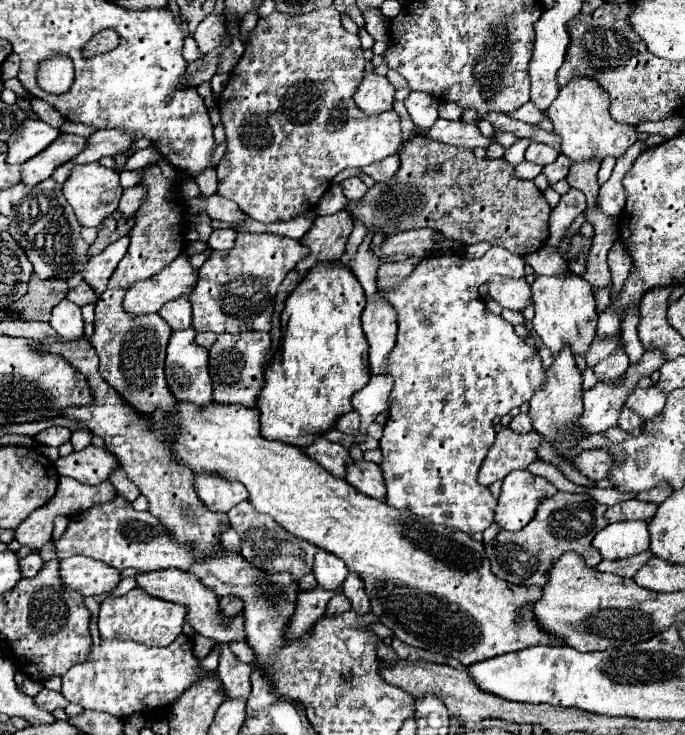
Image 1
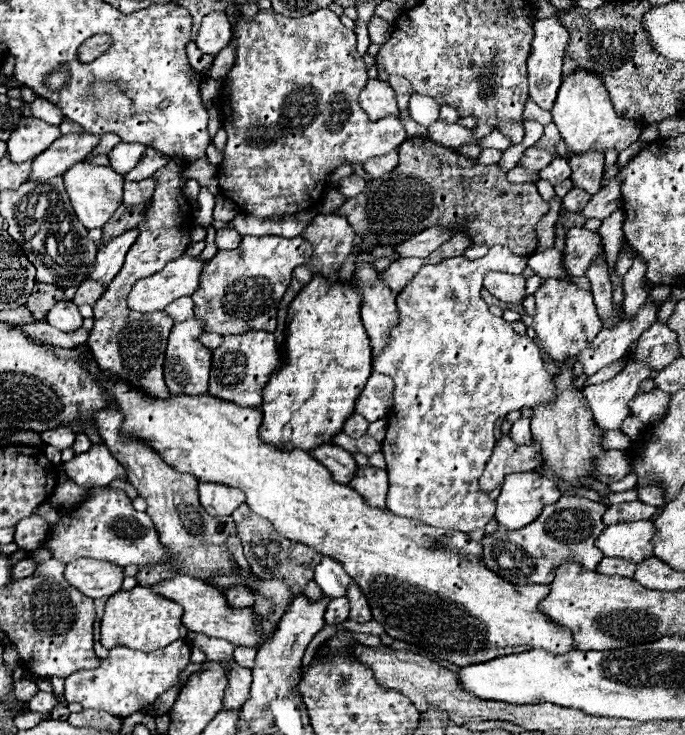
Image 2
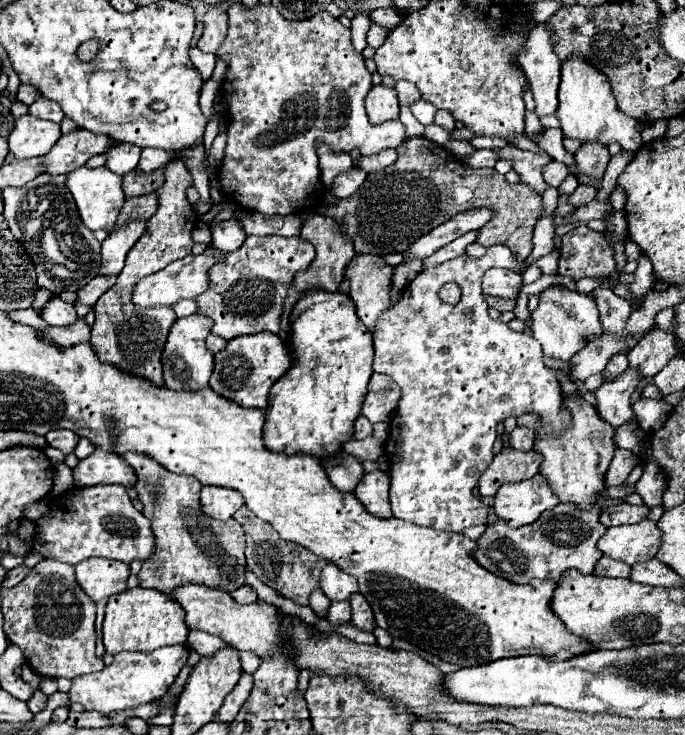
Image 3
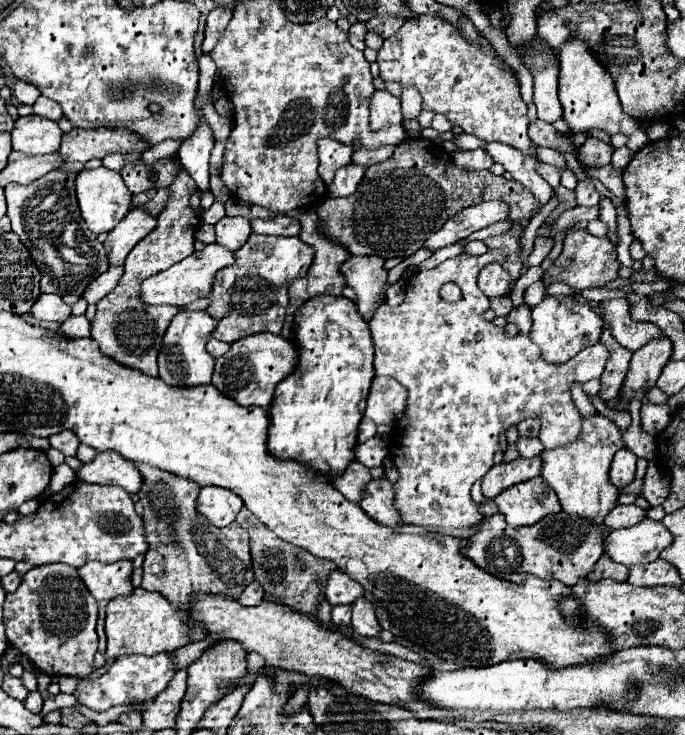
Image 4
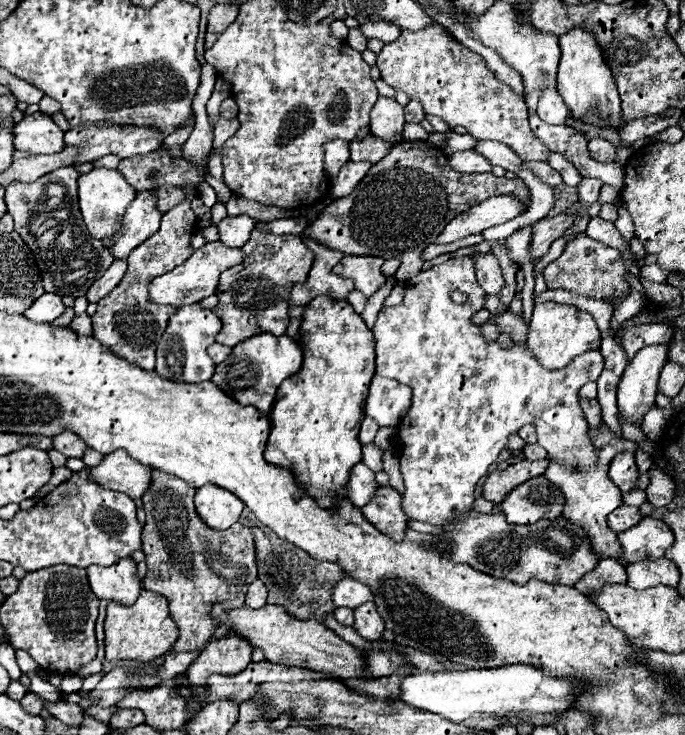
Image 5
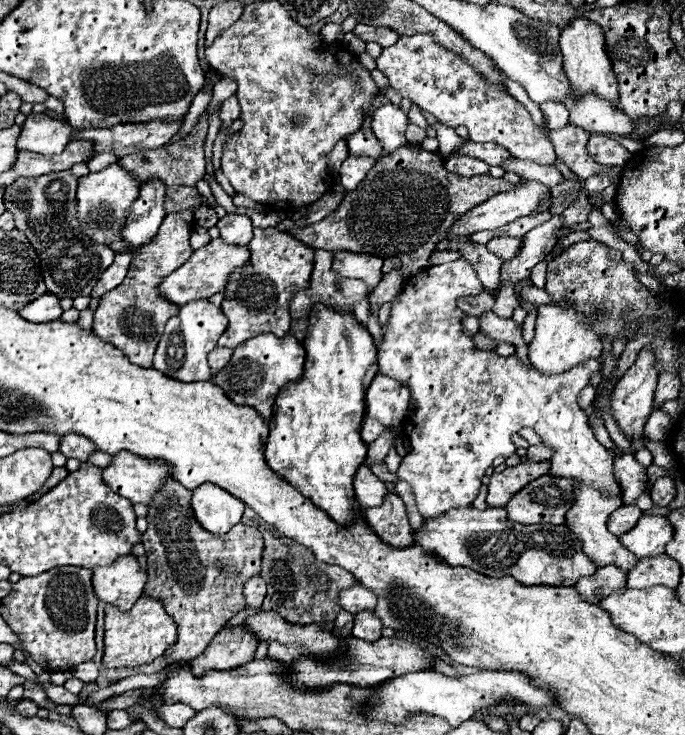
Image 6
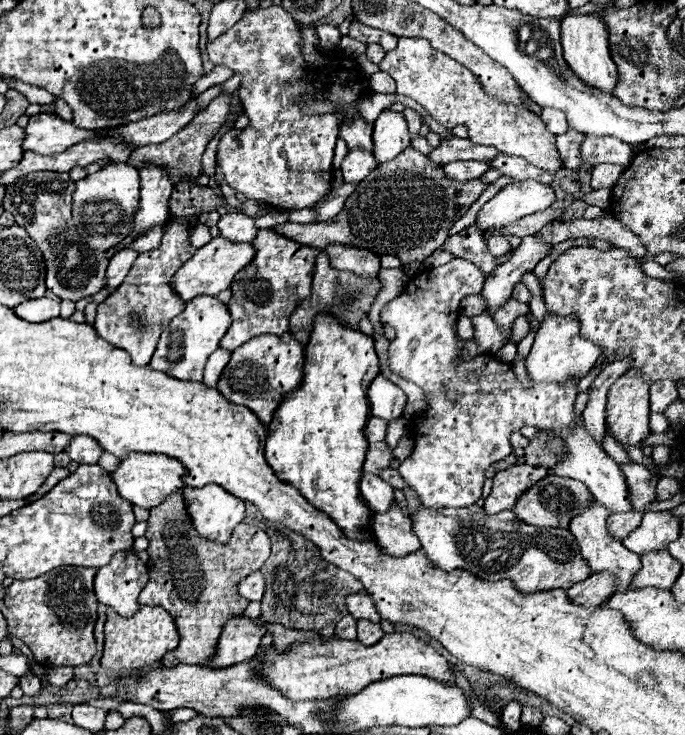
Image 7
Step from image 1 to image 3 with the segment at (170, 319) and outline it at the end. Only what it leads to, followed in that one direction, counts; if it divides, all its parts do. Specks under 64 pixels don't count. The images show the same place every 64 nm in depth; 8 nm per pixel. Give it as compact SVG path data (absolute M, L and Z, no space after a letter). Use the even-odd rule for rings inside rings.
M182 300L174 306L174 310L176 310L178 318L186 318L186 316L192 316L198 312L198 304L196 304L196 300L186 300L186 302Z

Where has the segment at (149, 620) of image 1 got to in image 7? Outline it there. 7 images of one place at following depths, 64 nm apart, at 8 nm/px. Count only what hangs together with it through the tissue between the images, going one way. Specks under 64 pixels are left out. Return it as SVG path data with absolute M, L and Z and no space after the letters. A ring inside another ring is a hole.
M140 606L134 618L122 618L114 612L114 608L108 608L104 636L106 636L104 654L102 654L100 664L110 670L152 666L154 662L162 660L166 652L178 646L178 632L172 622L172 616L164 608L152 608L152 606Z

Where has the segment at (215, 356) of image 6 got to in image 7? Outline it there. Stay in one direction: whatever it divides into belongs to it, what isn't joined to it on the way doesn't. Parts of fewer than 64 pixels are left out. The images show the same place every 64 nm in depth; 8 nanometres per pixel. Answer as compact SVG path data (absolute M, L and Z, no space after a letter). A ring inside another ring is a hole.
M218 348L212 356L210 356L210 360L206 362L206 368L204 368L204 384L208 386L208 388L218 388L218 380L220 380L220 376L222 376L222 370L224 370L224 366L228 364L228 360L230 360L230 350L224 350L224 348Z

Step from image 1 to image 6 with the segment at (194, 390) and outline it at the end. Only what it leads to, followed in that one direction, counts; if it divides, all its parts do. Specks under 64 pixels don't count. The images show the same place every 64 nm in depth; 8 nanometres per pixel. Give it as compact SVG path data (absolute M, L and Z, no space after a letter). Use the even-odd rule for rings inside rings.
M206 298L188 302L180 308L180 314L170 318L164 334L160 338L160 344L154 354L154 370L160 370L162 374L180 380L180 382L200 382L210 378L210 368L208 368L208 352L216 348L218 338L222 332L228 328L228 318L224 312L220 312L220 306L210 304Z

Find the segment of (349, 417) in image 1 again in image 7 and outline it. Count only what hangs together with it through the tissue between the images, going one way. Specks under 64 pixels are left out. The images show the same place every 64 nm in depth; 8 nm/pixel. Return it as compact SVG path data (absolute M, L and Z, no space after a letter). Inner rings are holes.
M370 418L366 424L366 438L368 442L382 442L386 438L386 420Z

